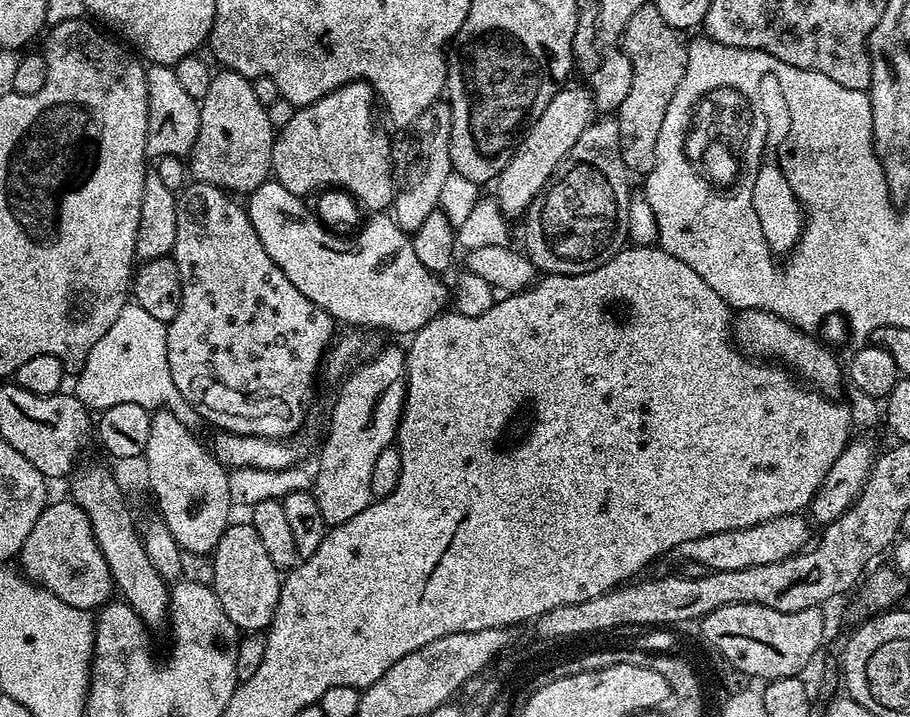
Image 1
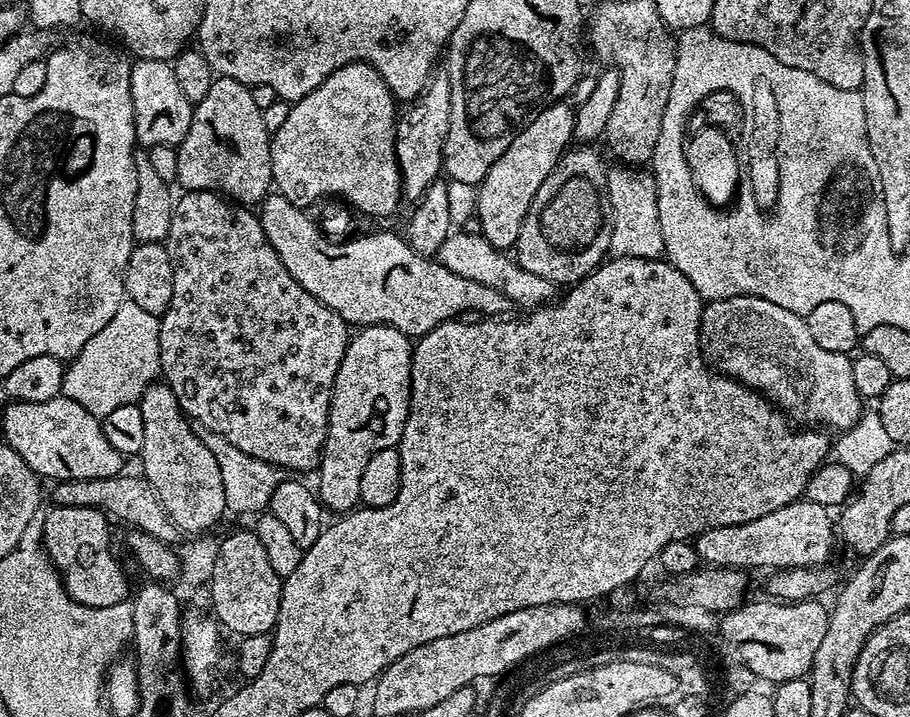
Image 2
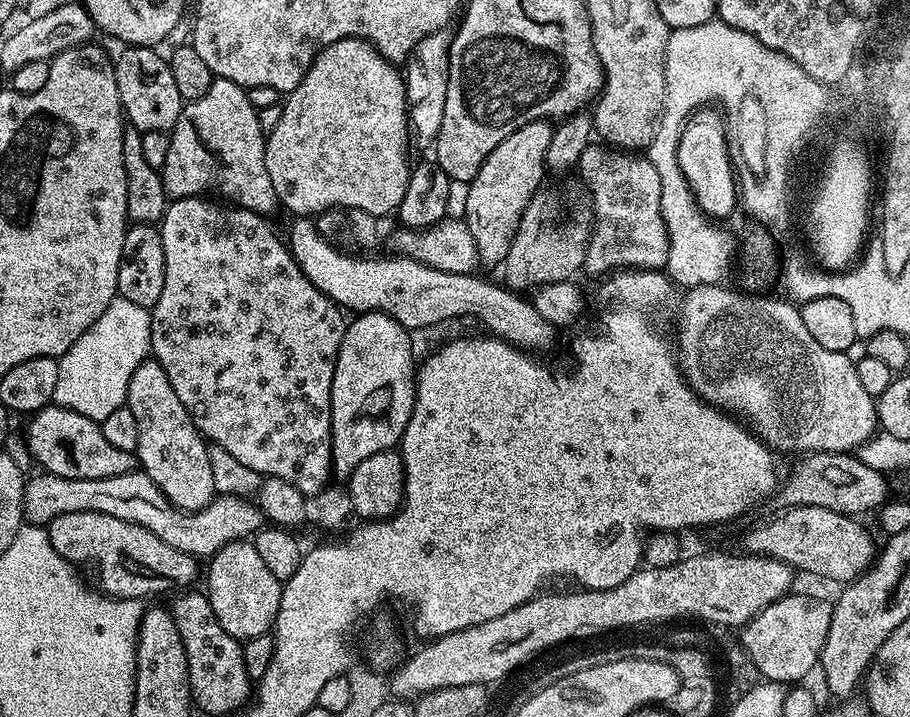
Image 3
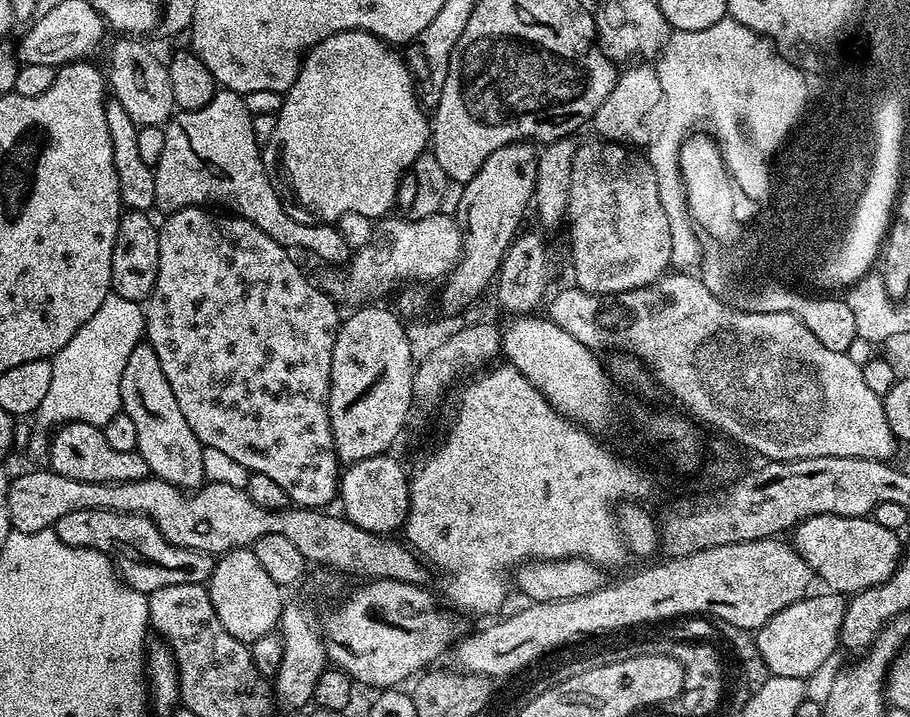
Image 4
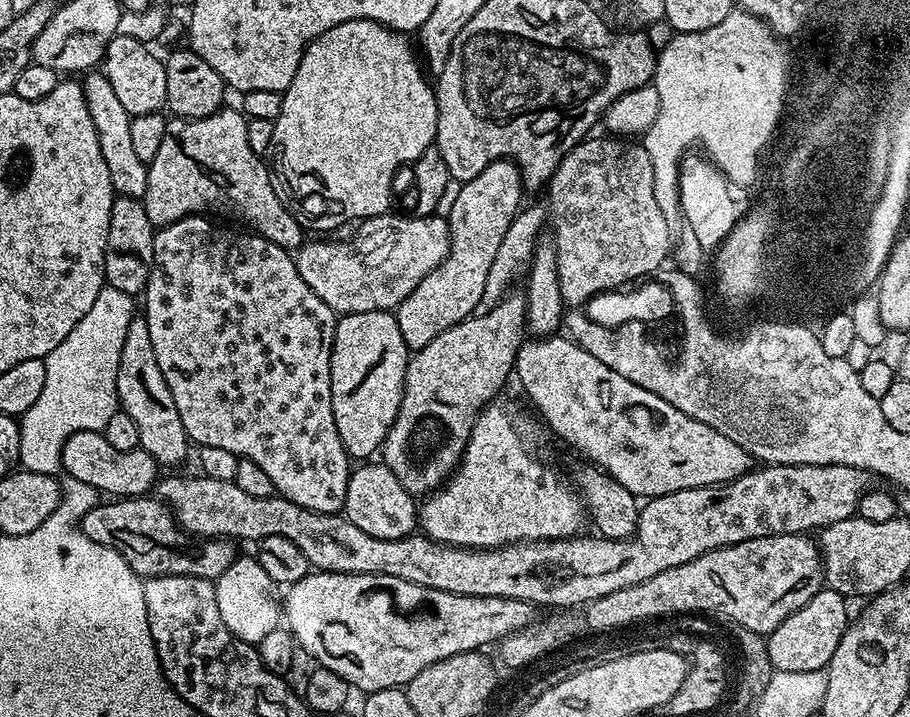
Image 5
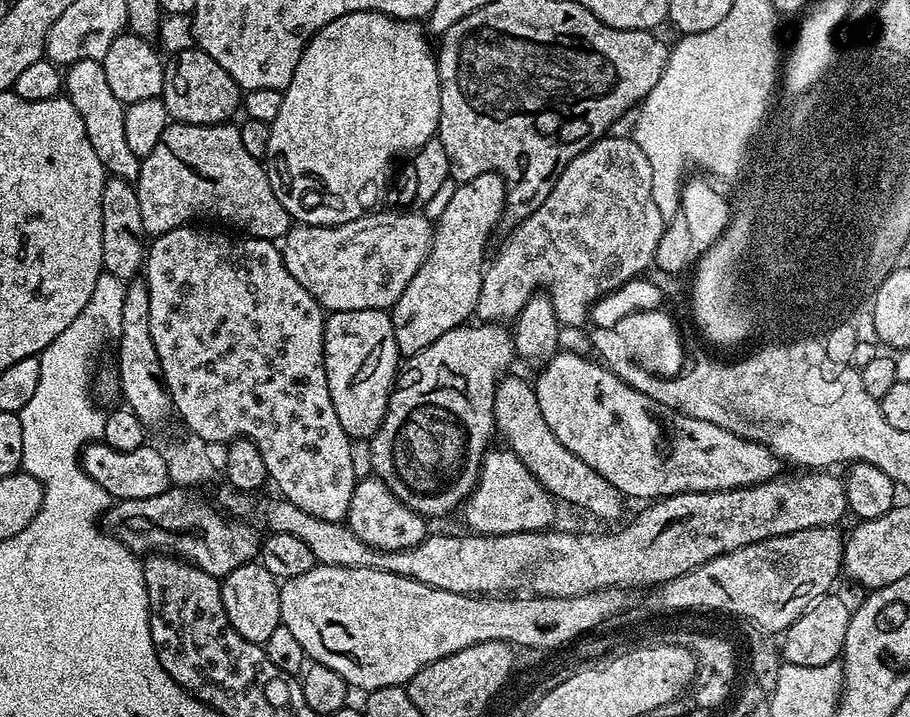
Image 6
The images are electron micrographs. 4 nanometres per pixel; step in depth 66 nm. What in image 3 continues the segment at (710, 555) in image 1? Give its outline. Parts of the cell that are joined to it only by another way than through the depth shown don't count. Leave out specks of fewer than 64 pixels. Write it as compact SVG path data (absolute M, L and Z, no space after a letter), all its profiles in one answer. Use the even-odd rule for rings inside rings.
M822 506L784 508L781 513L781 516L745 534L745 553L783 560L793 570L800 571L801 568L812 576L837 580L840 586L858 579L872 567L878 555L878 544L872 541L871 534L859 524L859 519L846 516L843 512L826 510Z

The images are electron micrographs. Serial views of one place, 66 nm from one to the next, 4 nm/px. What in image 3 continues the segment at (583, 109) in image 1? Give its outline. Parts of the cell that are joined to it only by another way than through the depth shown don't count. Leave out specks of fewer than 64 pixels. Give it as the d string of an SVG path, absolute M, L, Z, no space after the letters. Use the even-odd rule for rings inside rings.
M547 119L535 120L514 130L510 138L502 138L502 142L498 142L498 146L490 150L476 177L468 181L466 214L463 220L468 224L470 234L474 238L481 265L503 265L510 250L510 242L514 242L518 222L522 222L526 206L545 183L544 163L552 145L553 135L553 125Z

